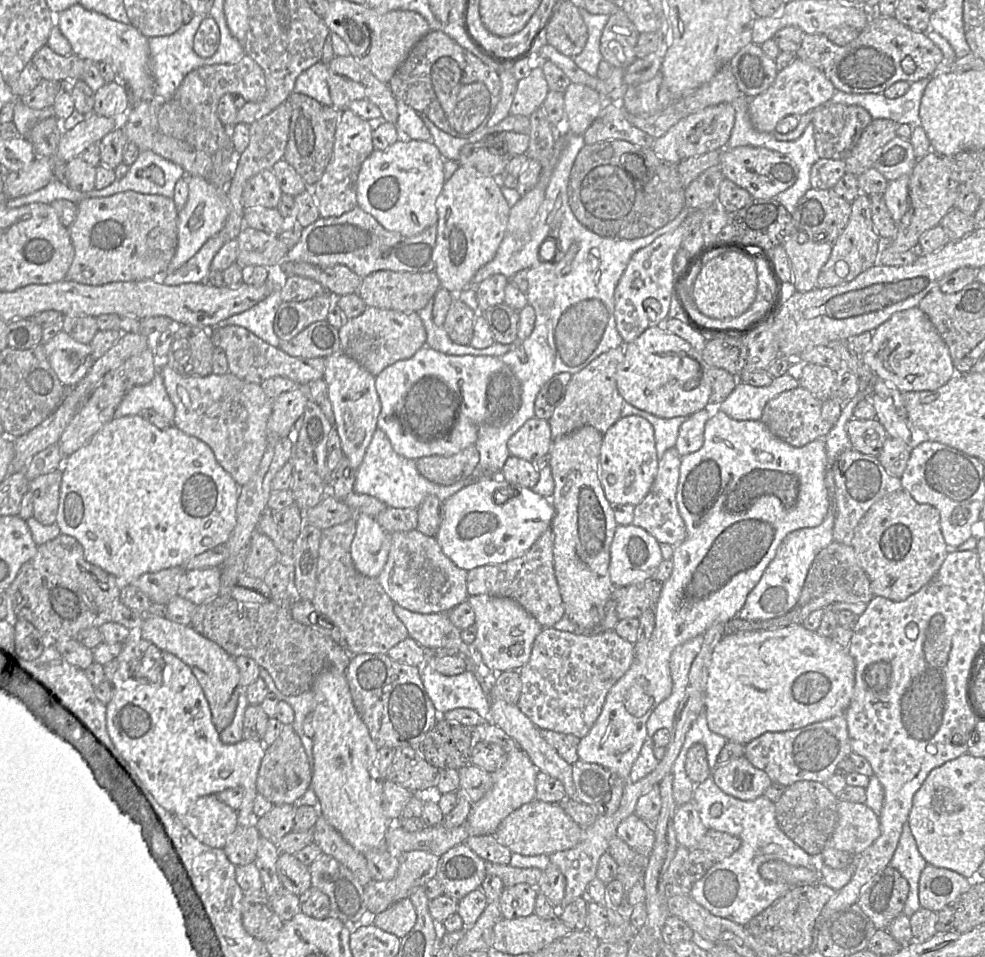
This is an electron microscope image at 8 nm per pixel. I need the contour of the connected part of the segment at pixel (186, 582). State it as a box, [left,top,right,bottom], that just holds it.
[177,567,221,606]

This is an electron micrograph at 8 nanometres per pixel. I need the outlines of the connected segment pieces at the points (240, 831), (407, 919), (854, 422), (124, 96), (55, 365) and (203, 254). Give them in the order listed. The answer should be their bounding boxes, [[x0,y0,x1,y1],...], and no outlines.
[[223,824,260,866],[367,898,417,938],[846,419,889,457],[93,80,131,119],[41,331,94,388],[159,235,225,286]]

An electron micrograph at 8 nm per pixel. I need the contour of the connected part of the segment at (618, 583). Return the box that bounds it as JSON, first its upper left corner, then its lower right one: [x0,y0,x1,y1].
[610,524,663,587]

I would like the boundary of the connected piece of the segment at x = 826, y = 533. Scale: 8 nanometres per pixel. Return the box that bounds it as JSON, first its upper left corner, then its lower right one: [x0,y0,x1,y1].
[737,502,835,621]

